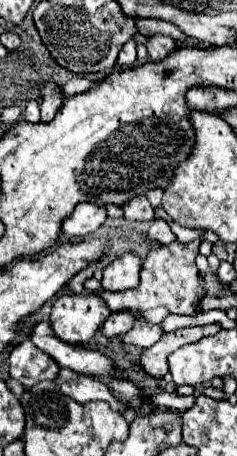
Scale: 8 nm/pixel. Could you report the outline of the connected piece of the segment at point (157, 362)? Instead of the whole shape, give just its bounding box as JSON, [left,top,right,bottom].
[140,324,220,378]

